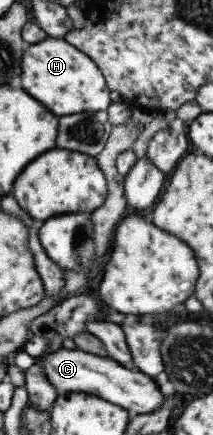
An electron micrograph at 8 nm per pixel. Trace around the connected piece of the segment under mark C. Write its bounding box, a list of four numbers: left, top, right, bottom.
[34,346,164,415]

